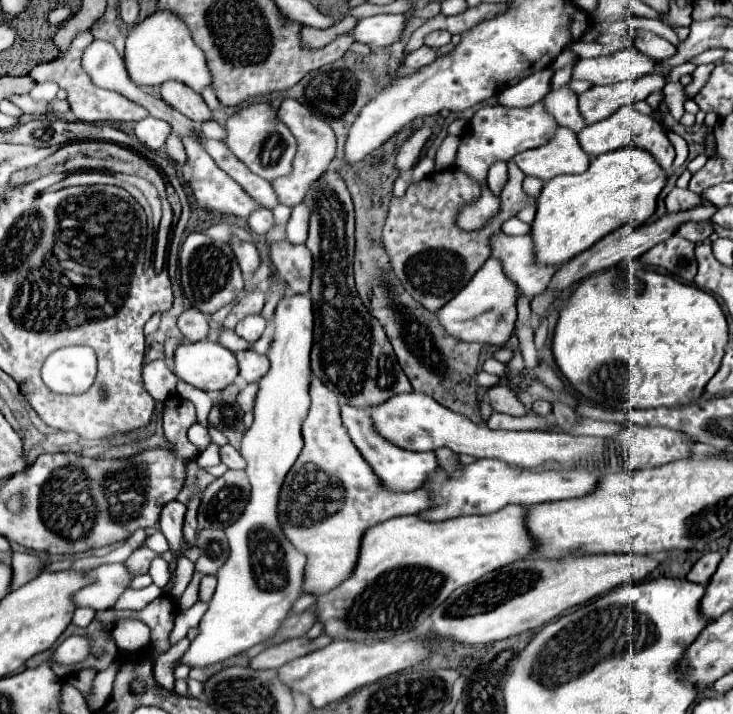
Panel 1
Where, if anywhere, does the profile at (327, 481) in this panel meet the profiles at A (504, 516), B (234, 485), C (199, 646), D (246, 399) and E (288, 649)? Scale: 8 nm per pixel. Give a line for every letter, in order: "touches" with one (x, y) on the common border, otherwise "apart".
A: touches (359, 547)
B: apart
C: touches (282, 484)
D: apart
E: apart

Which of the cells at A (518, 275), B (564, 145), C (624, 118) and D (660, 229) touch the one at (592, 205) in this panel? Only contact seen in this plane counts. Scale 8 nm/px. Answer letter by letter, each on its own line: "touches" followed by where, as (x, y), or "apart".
A: touches (534, 258)
B: touches (569, 173)
C: touches (639, 148)
D: touches (604, 236)

